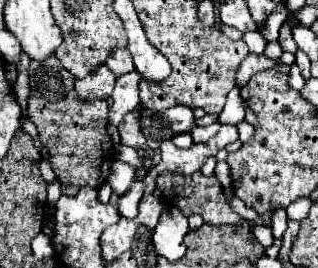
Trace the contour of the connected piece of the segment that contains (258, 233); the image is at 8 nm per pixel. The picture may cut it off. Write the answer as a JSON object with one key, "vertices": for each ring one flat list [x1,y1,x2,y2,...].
{"vertices":[[253,223,251,231,253,231,255,239,259,239,259,241,265,245,265,249,267,249,267,247,273,243,273,235,271,235,271,229,269,229,269,227,259,225,259,223]]}

